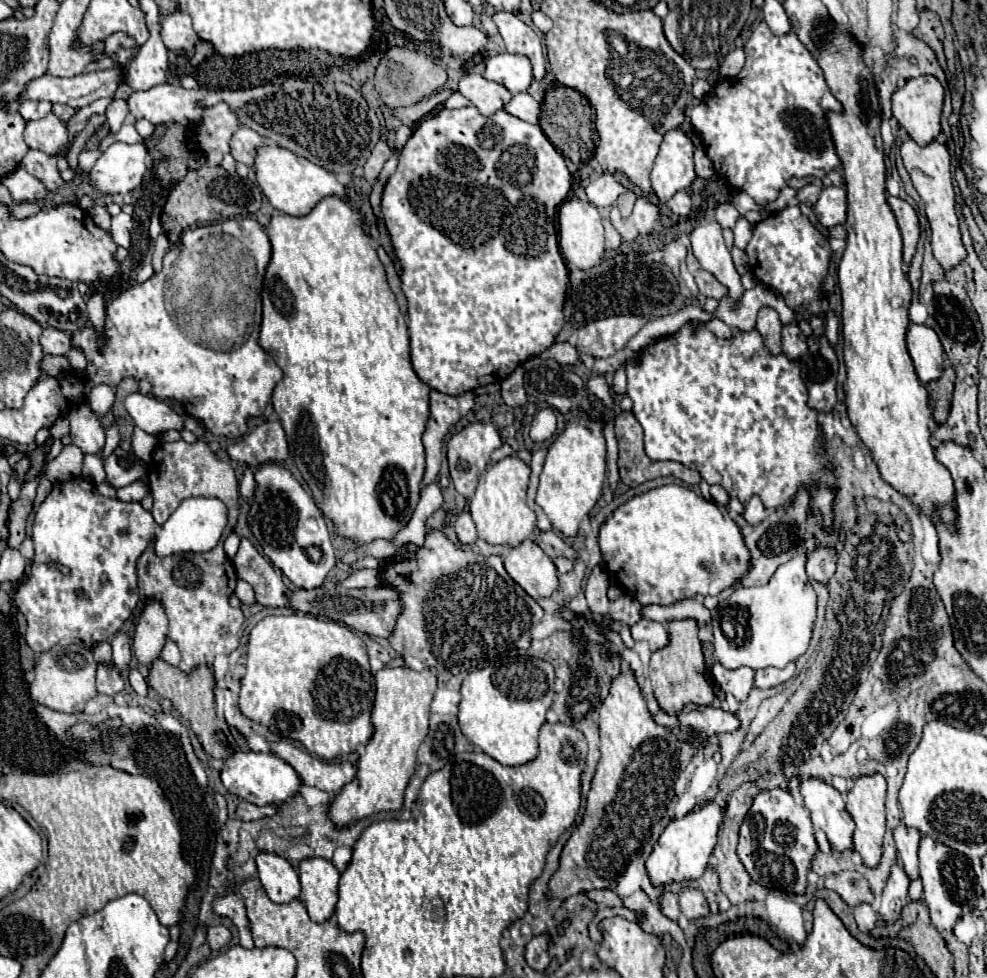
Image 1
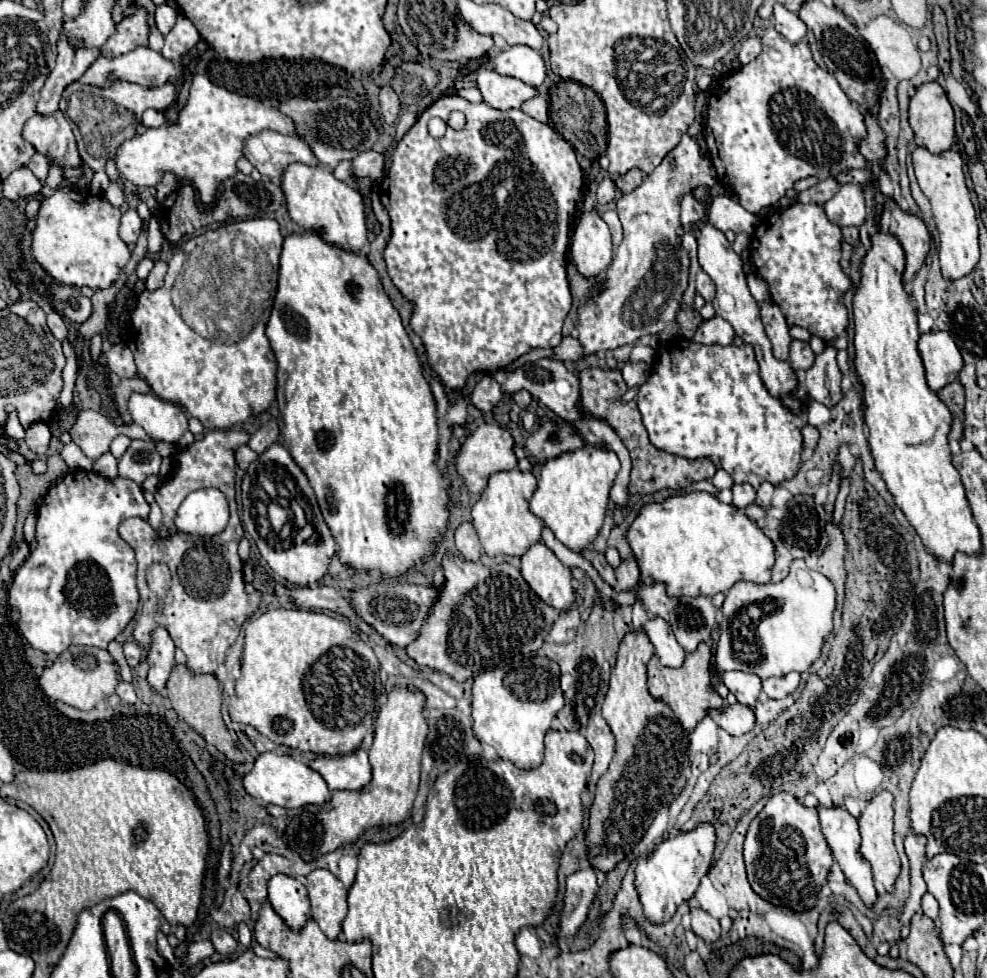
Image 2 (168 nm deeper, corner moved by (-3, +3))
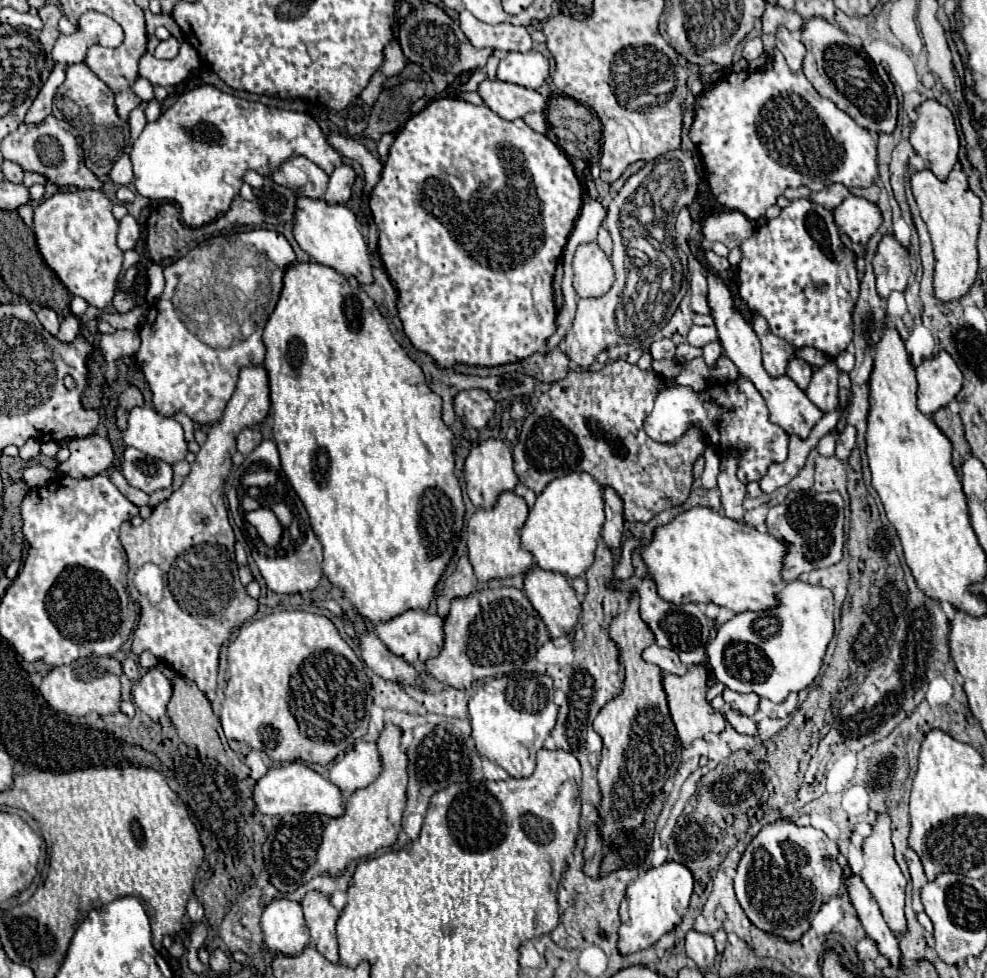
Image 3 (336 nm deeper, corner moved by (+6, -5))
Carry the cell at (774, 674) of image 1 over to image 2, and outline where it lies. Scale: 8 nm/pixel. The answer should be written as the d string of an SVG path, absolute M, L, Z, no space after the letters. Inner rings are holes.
M791 672L791 674L783 676L783 678L765 680L765 682L763 682L763 692L765 692L769 698L783 700L783 698L787 698L789 694L793 694L799 684L801 684L801 676L799 676L797 672Z

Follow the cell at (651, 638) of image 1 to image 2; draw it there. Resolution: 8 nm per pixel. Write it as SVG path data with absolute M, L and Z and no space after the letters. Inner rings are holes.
M653 618L643 628L645 628L651 644L655 646L655 654L661 658L661 664L679 668L685 660L685 650L675 640L671 626L663 618Z

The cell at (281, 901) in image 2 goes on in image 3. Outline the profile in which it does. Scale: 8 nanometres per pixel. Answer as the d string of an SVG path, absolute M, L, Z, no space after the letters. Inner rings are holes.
M286 896L274 898L262 912L264 944L272 954L294 956L310 944L302 906Z

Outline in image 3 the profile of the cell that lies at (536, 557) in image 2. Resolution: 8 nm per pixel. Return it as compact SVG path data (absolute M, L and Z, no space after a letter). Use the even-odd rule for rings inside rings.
M538 566L530 568L524 576L524 594L532 602L534 610L542 616L548 632L552 638L570 634L578 626L578 614L580 614L580 602L576 600L576 594L570 586L570 582L558 574L558 572L546 572Z

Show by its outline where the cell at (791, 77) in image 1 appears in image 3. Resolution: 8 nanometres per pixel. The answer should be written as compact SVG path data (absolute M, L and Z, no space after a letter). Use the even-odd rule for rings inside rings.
M778 48L768 54L768 64L752 72L732 72L730 78L720 80L694 104L696 116L690 128L690 138L702 154L708 184L712 194L728 210L738 210L750 220L764 216L768 206L776 204L776 198L786 188L808 186L812 192L826 188L826 184L844 184L866 188L874 184L878 176L876 168L876 142L870 134L854 124L846 112L842 112L832 100L820 96L802 70L792 72Z

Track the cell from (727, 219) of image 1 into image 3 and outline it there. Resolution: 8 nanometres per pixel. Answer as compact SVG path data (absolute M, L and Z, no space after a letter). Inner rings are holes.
M724 210L704 220L702 234L702 246L705 249L711 248L711 242L722 242L728 248L736 248L754 234L754 226L744 214L736 210Z

